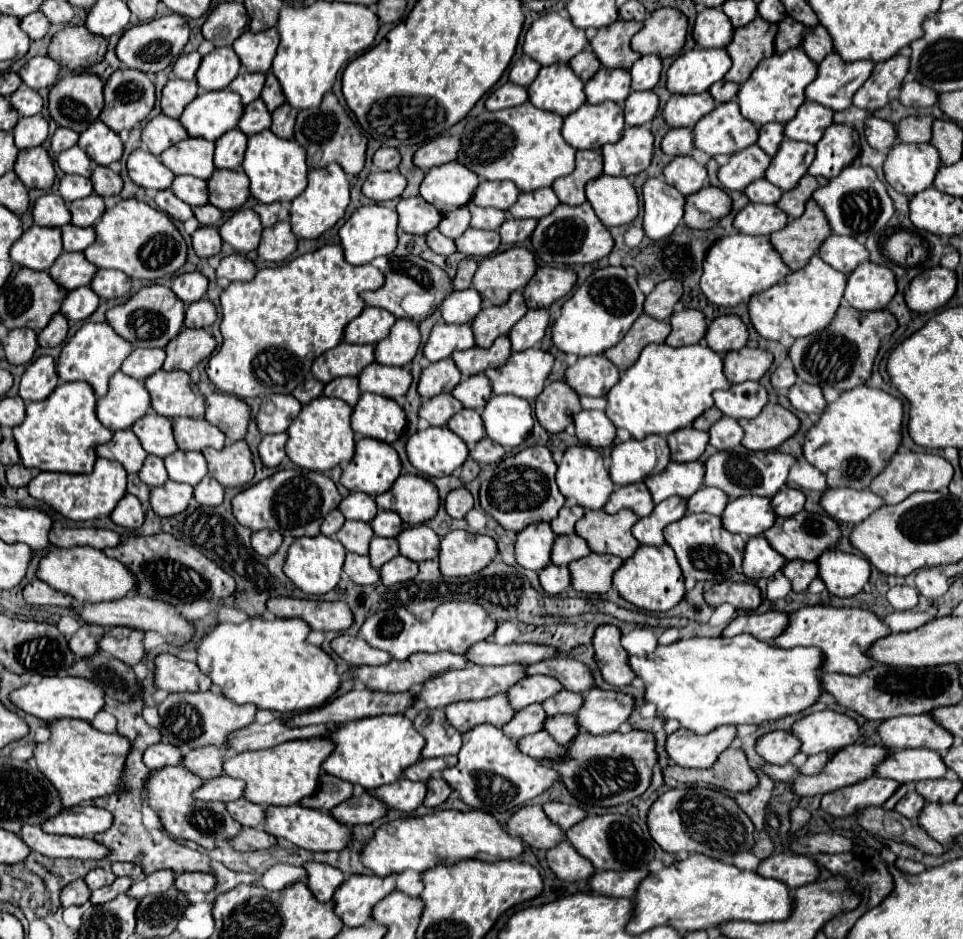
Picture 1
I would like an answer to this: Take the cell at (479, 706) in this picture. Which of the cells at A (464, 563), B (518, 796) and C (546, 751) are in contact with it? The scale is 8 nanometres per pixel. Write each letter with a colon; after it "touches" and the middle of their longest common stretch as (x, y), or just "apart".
A: apart
B: touches (482, 723)
C: apart

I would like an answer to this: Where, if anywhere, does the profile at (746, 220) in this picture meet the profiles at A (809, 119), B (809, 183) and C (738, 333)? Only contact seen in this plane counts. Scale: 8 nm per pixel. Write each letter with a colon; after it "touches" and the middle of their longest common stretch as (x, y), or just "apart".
A: apart
B: touches (783, 210)
C: apart

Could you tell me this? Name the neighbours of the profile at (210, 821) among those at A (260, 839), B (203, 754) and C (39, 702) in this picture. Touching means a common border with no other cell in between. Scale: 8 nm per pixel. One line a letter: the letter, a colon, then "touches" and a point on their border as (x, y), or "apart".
A: touches (234, 835)
B: touches (191, 772)
C: apart

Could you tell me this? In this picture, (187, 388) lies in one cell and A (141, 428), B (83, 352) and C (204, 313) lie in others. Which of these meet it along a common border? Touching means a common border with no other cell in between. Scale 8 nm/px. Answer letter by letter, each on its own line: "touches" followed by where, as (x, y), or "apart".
A: touches (161, 414)
B: apart
C: apart

